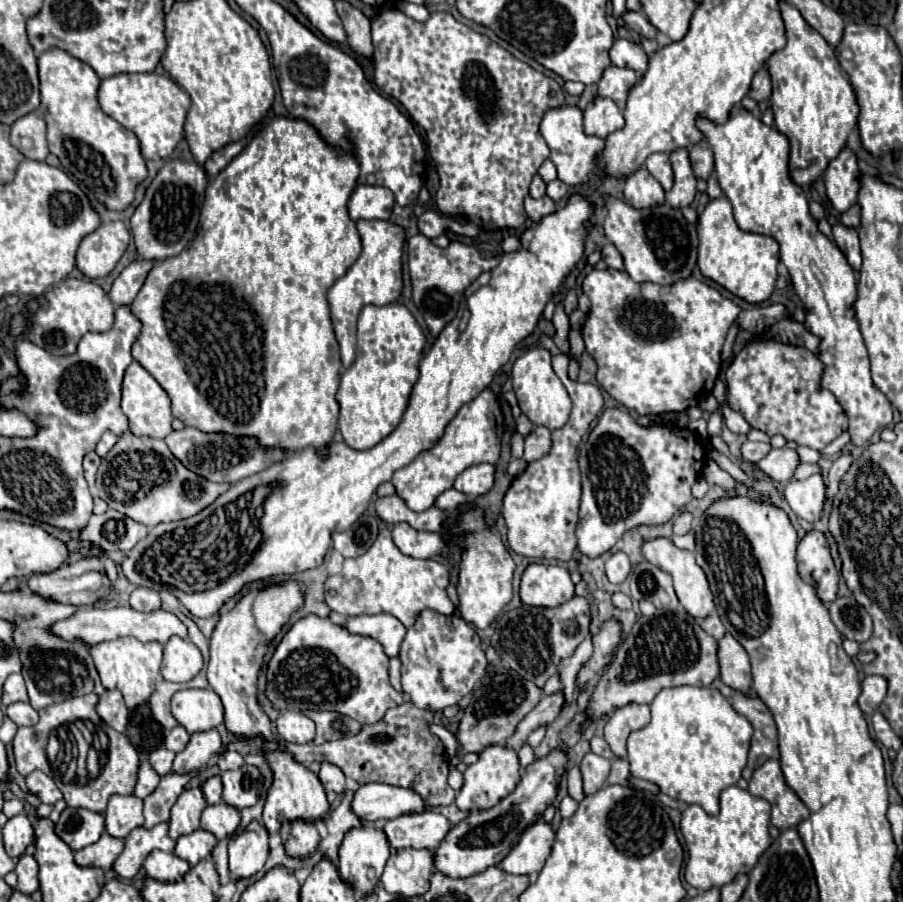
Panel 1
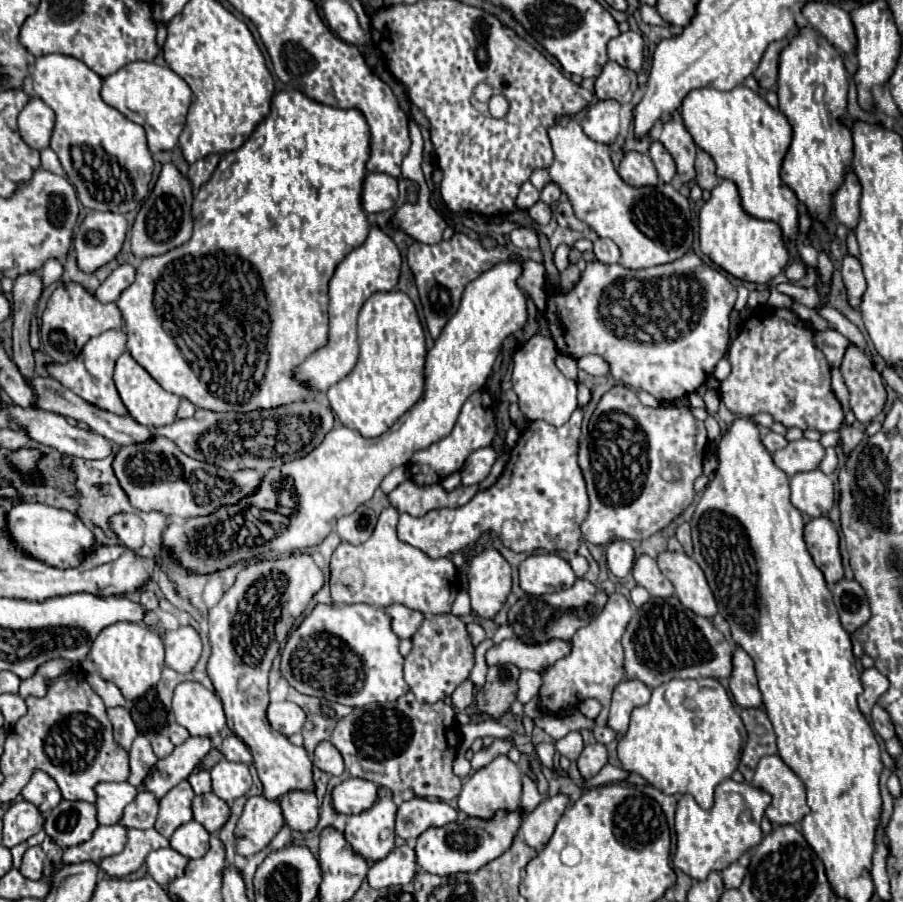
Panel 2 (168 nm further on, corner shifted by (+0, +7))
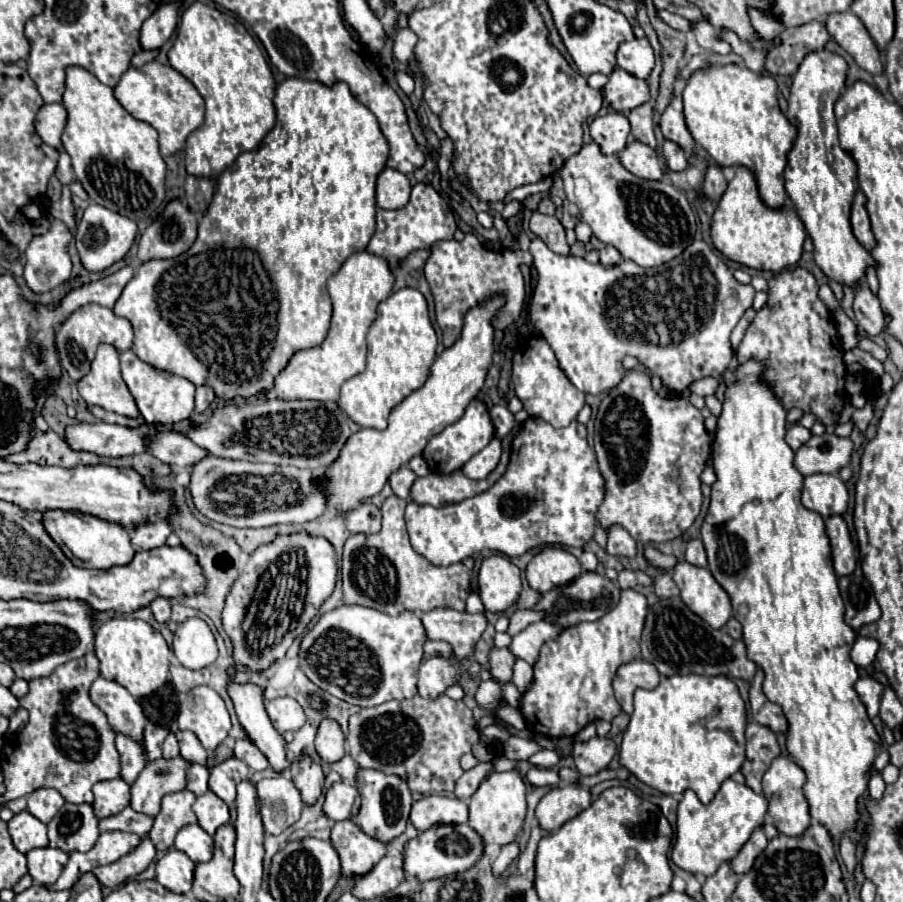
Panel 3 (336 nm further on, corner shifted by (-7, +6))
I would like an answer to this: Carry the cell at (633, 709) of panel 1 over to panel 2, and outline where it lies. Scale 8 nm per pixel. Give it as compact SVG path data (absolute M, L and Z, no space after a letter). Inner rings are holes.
M624 680L616 686L612 696L612 708L608 716L608 726L616 734L624 734L628 730L630 714L634 708L644 706L650 700L650 690L638 680Z

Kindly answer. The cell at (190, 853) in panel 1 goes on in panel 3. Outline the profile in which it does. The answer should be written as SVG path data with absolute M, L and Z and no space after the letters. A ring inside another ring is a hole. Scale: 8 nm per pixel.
M199 825L183 827L175 837L175 847L189 855L193 863L205 863L213 857L213 837Z

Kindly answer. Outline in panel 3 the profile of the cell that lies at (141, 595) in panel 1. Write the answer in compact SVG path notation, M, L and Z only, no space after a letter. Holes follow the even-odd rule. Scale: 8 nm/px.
M157 597L157 599L151 603L151 611L153 611L157 623L167 623L167 621L171 619L171 603L169 603L169 599Z

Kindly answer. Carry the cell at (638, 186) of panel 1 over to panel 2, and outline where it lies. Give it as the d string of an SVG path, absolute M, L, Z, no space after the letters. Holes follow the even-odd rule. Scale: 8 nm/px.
M628 152L624 156L624 160L620 162L618 168L620 178L634 188L642 188L642 186L656 186L658 184L658 176L656 176L656 168L652 164L652 160L646 154L638 154L638 152Z

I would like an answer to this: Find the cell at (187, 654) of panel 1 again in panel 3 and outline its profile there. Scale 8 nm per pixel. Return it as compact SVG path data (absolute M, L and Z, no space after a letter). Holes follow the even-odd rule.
M191 617L175 631L173 653L187 669L203 669L217 657L215 635L203 619Z

